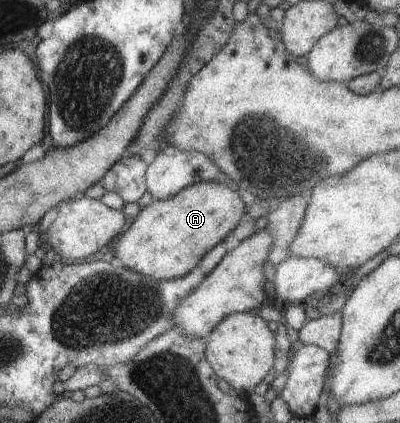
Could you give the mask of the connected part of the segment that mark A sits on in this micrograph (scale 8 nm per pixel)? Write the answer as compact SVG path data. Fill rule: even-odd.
M203 181L180 189L173 197L152 200L139 210L127 231L111 244L114 262L155 281L177 279L197 267L207 251L221 243L246 218L238 193L219 181Z

